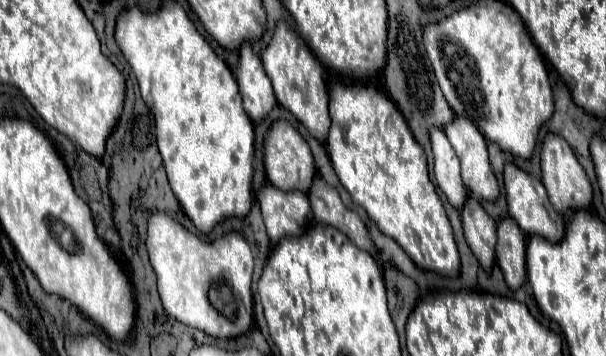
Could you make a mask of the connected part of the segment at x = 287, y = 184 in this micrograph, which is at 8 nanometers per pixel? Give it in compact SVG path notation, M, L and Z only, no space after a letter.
M289 121L273 123L273 127L267 133L267 139L265 139L265 171L267 171L267 179L283 191L307 193L311 183L313 183L315 161L313 161L311 149L309 149L307 141L295 131L295 127Z

